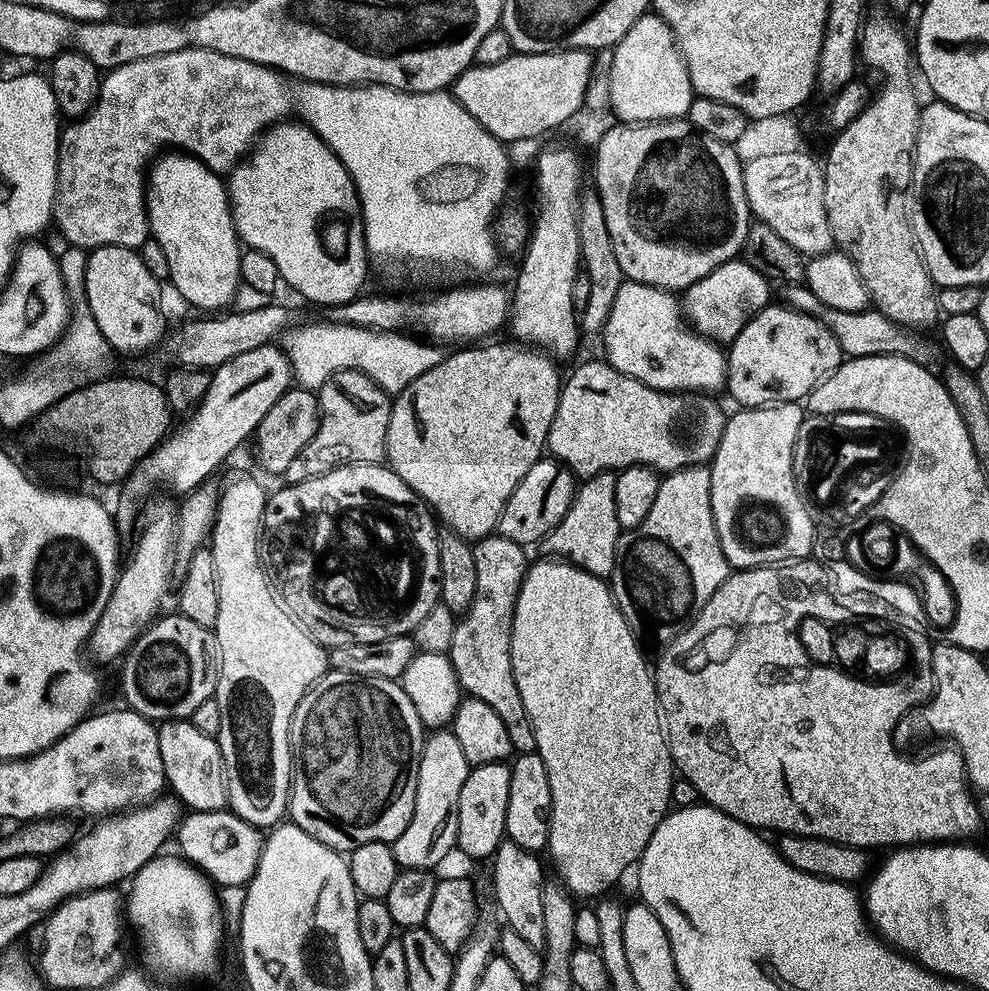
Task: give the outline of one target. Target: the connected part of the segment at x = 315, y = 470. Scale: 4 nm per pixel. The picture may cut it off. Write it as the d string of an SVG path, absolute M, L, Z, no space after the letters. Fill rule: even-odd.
M342 370L333 374L318 391L320 425L314 438L290 466L286 466L284 484L318 478L340 464L379 464L385 459L386 430L390 426L392 400L387 392L364 373Z

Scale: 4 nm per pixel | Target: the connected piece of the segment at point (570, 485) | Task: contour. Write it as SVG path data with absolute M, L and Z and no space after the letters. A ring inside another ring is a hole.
M541 458L526 470L526 478L514 486L514 494L506 502L500 515L498 525L499 535L510 538L510 542L518 542L525 546L539 545L558 522L570 510L570 502L574 498L578 487L577 477L573 476L569 468L565 468L555 458Z

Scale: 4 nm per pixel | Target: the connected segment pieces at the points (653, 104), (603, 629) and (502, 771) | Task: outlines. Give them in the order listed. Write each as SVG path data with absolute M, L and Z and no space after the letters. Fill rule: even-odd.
M645 14L626 30L626 34L612 48L613 64L610 76L610 112L625 124L649 124L652 120L678 120L687 117L694 99L688 67L680 56L674 34L665 20L655 14Z
M543 558L529 563L528 572L520 583L520 593L516 595L516 609L512 623L512 669L514 682L518 686L518 694L522 694L522 706L526 706L526 714L530 726L534 730L536 753L546 762L546 778L550 782L550 798L552 799L552 817L548 820L547 855L552 855L552 864L556 867L555 879L559 881L565 892L573 898L594 896L600 898L609 890L608 887L627 870L635 865L650 842L654 830L660 821L668 815L672 804L672 782L674 765L668 749L668 738L664 730L664 722L660 710L660 699L656 693L656 681L650 664L644 661L640 653L642 647L632 627L626 622L622 610L612 597L612 590L607 579L590 574L581 568L575 568L559 558Z
M488 762L469 767L462 794L458 794L458 830L456 842L459 851L476 860L487 861L496 855L496 847L505 839L506 806L510 802L511 767L504 762Z

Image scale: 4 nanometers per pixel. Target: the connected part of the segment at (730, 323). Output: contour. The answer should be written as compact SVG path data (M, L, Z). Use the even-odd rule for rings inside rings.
M742 258L728 260L722 266L710 270L706 278L694 282L682 292L682 312L687 323L700 336L721 346L731 345L734 338L758 314L767 308L770 303L768 297L770 282L754 266L750 266Z

